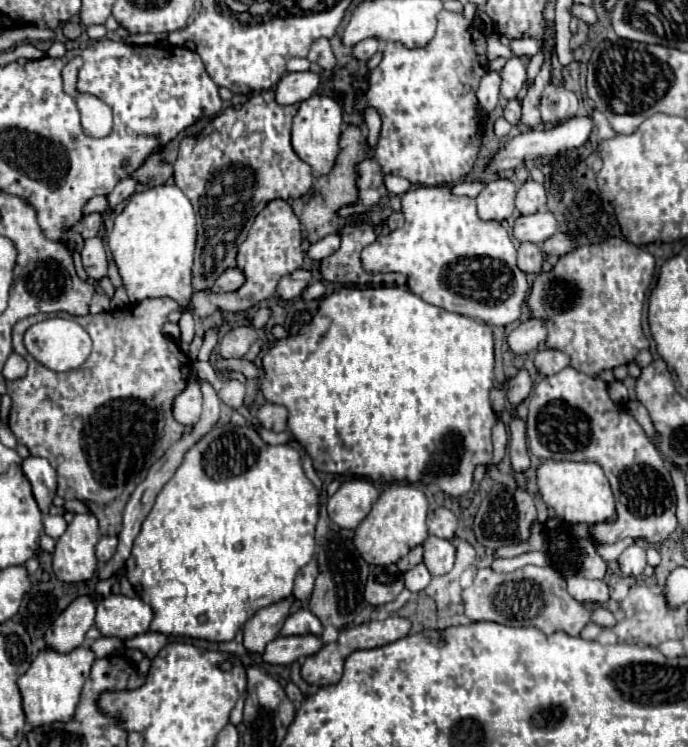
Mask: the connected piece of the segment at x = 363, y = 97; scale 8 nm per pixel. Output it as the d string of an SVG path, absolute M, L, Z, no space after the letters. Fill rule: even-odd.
M443 10L439 14L437 34L425 48L409 50L399 42L387 42L383 48L381 64L369 72L369 88L355 98L355 108L363 114L365 108L375 108L381 116L381 132L377 146L367 148L367 156L357 166L357 190L359 198L351 206L341 206L339 216L361 216L381 204L389 192L385 188L385 176L395 174L407 178L413 186L449 186L451 182L467 176L475 166L481 150L481 112L475 98L477 86L485 76L487 62L487 40L481 30L467 22L463 14Z

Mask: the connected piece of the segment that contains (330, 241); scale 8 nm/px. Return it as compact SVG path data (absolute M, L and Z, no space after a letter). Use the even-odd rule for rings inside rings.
M329 234L327 238L311 244L309 250L307 250L307 256L313 258L313 260L323 260L323 258L331 256L337 248L339 248L339 236L337 234Z

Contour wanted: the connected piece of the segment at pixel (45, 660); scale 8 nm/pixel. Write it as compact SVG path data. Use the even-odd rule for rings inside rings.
M53 648L41 650L31 662L29 670L17 680L23 696L23 710L31 726L43 726L51 722L69 722L75 714L83 682L91 670L95 654L91 648L75 648L67 654L55 652Z

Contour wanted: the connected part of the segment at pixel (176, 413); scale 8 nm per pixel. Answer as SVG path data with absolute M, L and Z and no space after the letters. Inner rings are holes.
M195 376L189 378L183 394L177 394L175 396L175 402L173 402L173 418L191 428L199 416L201 416L201 404L203 404L203 398L201 398L201 388L199 388L199 382Z

